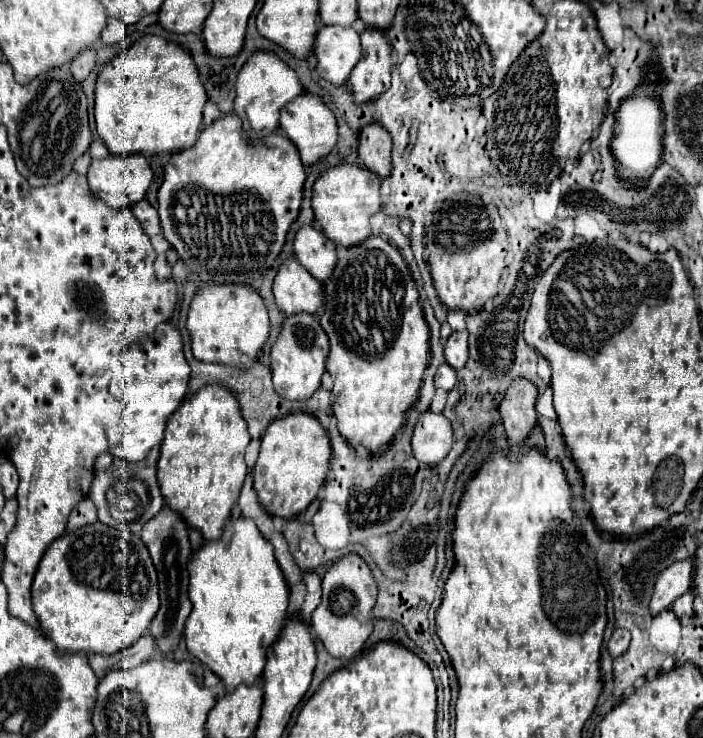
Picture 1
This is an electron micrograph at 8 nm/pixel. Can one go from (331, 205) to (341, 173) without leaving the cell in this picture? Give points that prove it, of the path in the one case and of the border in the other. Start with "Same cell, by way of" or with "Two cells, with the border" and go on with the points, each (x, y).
Same cell, by way of (339, 200)

